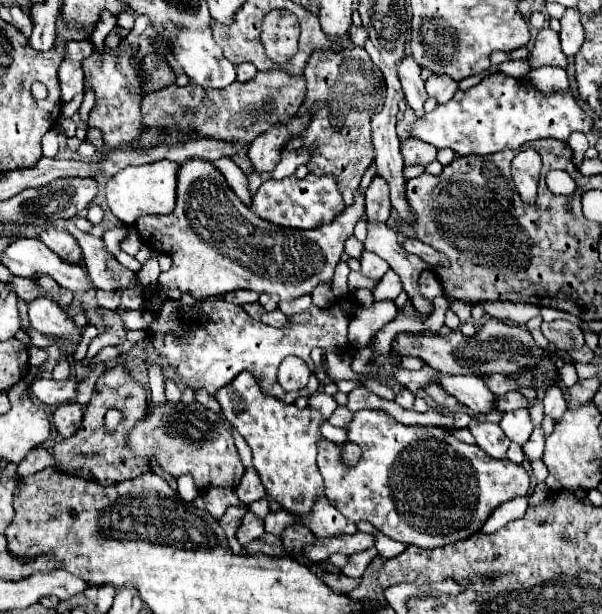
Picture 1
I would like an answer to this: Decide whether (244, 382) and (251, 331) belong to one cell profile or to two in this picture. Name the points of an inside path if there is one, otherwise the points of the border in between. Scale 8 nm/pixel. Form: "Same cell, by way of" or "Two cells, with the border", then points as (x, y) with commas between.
Two cells, with the border (214, 397), (214, 394), (222, 386), (232, 382), (240, 372), (251, 372), (256, 379)

